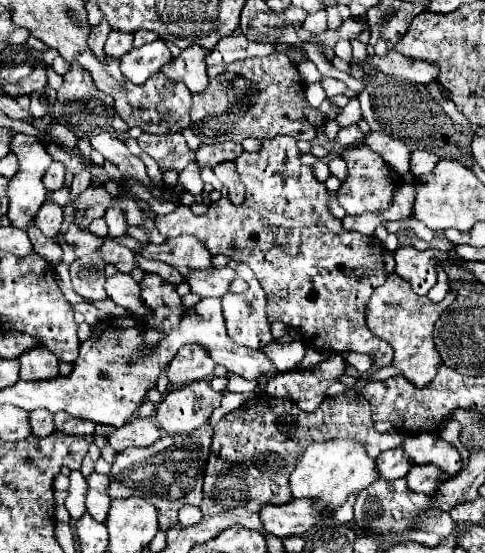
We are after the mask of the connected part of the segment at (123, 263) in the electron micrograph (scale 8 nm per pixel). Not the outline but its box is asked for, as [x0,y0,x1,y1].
[97,239,137,273]

